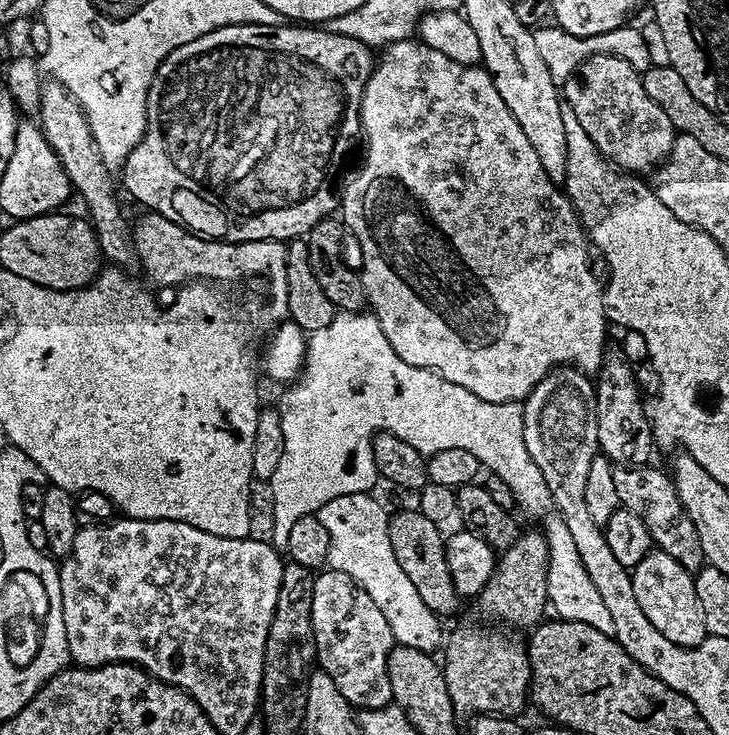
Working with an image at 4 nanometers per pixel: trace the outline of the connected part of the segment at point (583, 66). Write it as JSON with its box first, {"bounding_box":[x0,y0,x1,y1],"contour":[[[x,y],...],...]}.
{"bounding_box":[562,54,678,174],"contour":[[[598,54],[586,58],[578,65],[574,75],[563,84],[562,96],[567,107],[574,110],[582,130],[590,134],[590,142],[594,142],[594,146],[598,146],[604,159],[619,171],[625,174],[644,174],[644,171],[647,173],[663,164],[664,159],[670,154],[672,143],[676,141],[678,135],[676,127],[656,105],[654,98],[646,94],[641,73],[636,72],[634,66],[630,66],[630,62],[610,54]]]}

